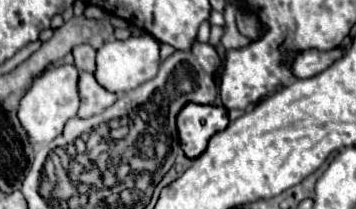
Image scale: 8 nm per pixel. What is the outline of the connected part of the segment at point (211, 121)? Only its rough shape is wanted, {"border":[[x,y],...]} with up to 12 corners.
{"border":[[188,103],[178,115],[186,157],[200,157],[228,111]]}

